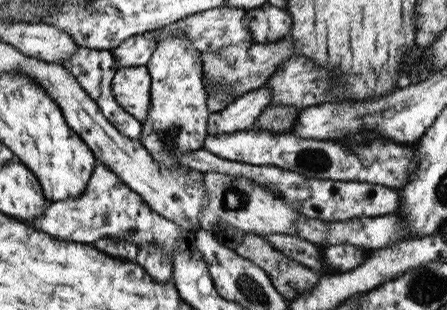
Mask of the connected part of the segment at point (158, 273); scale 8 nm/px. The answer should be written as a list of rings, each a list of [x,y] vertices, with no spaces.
[[[145,244],[139,249],[136,260],[142,269],[150,274],[150,277],[158,283],[172,282],[174,269],[172,269],[171,254],[167,254],[163,248],[155,244]]]

